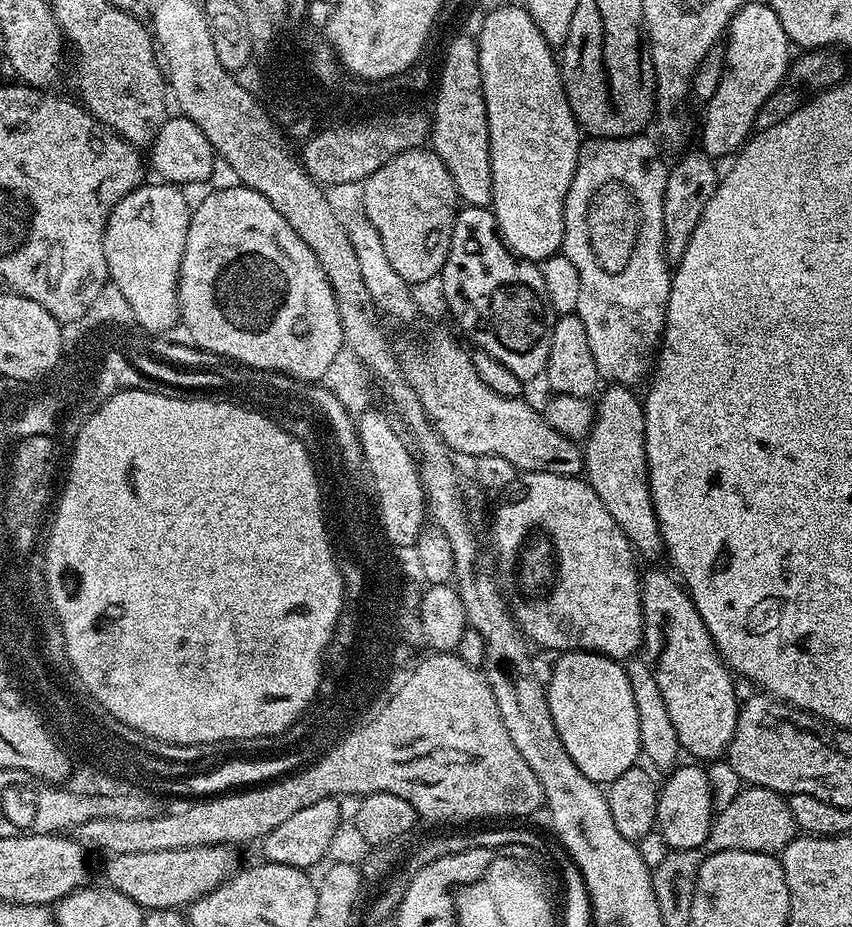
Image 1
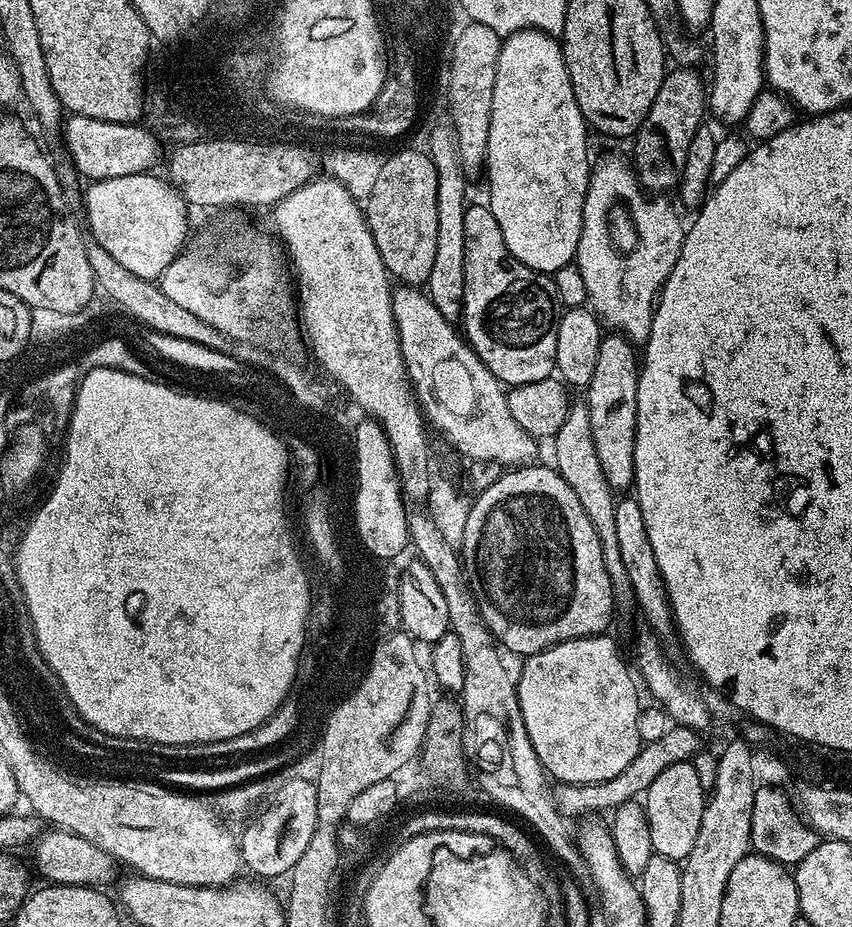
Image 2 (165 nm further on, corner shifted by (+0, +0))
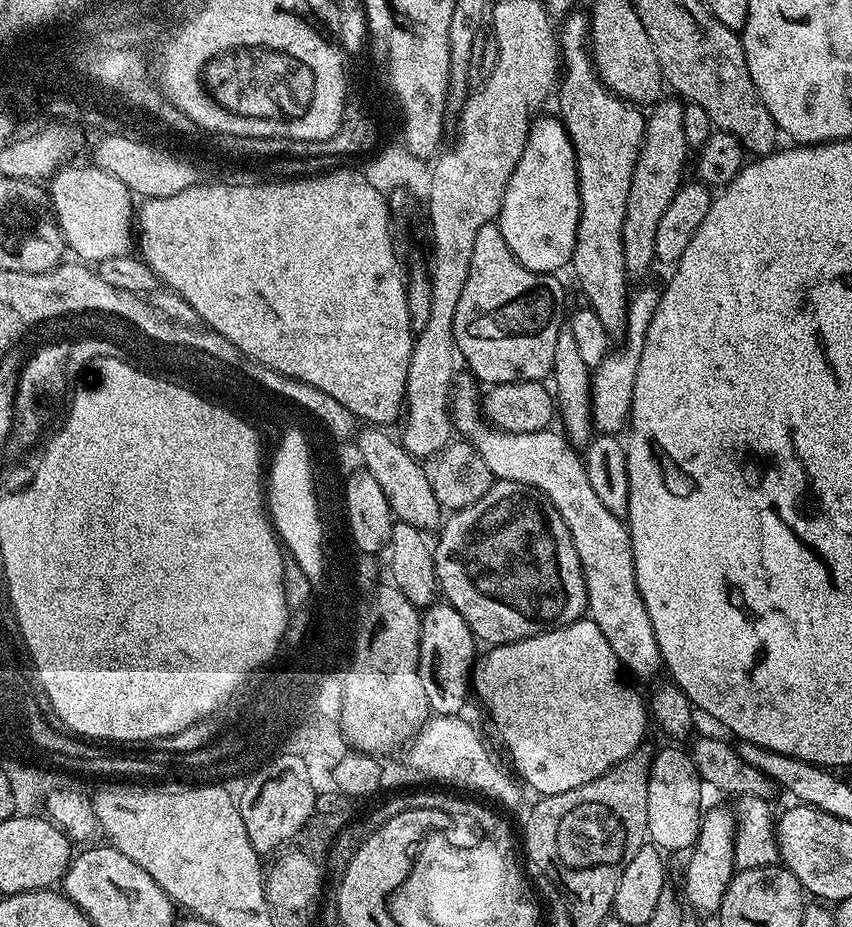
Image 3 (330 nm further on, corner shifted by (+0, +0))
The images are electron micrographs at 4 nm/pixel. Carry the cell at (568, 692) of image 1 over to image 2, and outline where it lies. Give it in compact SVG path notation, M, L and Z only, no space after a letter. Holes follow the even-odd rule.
M608 634L583 636L550 646L527 657L515 677L526 733L541 766L553 781L562 784L604 783L622 773L642 747L638 684L633 673L628 673L629 661L627 664L620 657L620 648L610 637Z

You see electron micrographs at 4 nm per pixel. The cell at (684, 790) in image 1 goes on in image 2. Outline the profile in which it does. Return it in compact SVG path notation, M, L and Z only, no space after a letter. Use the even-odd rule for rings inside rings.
M682 761L667 766L666 770L651 782L642 803L650 822L650 842L653 853L664 855L669 860L683 862L690 854L690 850L694 850L694 842L698 839L698 826L702 826L702 814L706 803L706 792L698 782L697 771L694 770L692 763Z

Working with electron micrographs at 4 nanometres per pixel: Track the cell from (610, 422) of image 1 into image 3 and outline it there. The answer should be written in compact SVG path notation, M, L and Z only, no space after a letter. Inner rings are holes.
M572 10L563 17L564 25L558 28L558 43L560 46L560 59L562 61L562 75L558 80L558 96L560 92L560 109L558 115L560 121L564 123L564 129L568 131L568 136L572 140L574 146L574 154L576 155L576 177L578 178L578 194L580 195L580 217L578 218L578 230L576 231L576 241L574 242L574 250L570 261L570 269L576 275L576 280L580 283L580 288L584 291L587 307L594 310L594 314L598 314L598 319L602 322L602 326L606 326L606 330L610 334L620 334L625 331L627 326L627 310L630 299L630 282L628 272L624 269L624 247L622 246L622 226L626 218L626 198L630 194L630 178L634 178L634 166L640 157L640 148L644 145L644 122L645 113L641 111L635 104L629 104L628 101L620 96L615 96L605 84L600 81L600 76L596 73L596 67L592 65L592 54L588 43L588 16L585 13Z

